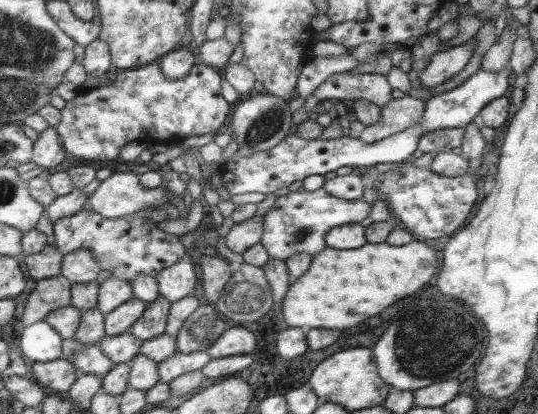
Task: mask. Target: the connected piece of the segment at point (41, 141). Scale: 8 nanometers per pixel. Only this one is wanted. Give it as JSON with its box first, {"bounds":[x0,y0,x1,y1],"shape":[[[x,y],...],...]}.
{"bounds":[31,125,66,180],"shape":[[[48,125],[44,132],[38,133],[36,140],[33,142],[31,161],[40,168],[46,168],[42,169],[42,173],[39,174],[40,178],[47,180],[51,175],[48,168],[66,160],[60,143],[61,140],[54,125]]]}

